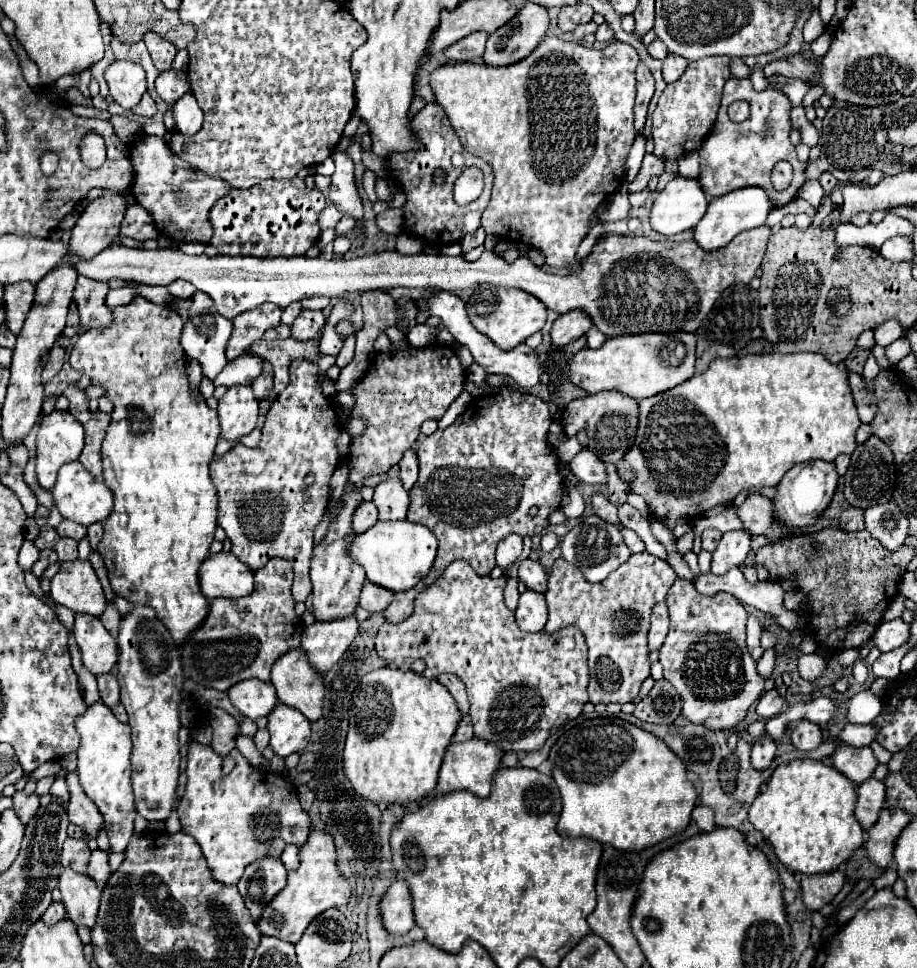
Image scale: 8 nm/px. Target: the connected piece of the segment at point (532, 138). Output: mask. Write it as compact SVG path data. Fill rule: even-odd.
M545 38L527 58L511 64L511 66L489 66L485 62L475 64L475 62L449 62L445 66L439 66L431 72L429 76L429 86L435 94L435 102L445 110L455 134L459 136L463 148L477 156L483 158L493 166L495 174L495 184L493 184L493 194L489 200L489 206L483 212L481 226L489 236L499 236L509 242L521 242L525 246L533 246L545 254L545 264L549 268L571 268L575 264L575 254L579 244L589 232L591 218L595 216L597 208L613 196L619 186L625 182L625 162L631 150L631 144L635 140L635 126L633 126L633 108L635 108L635 66L639 62L637 50L629 44L623 42L611 42L603 50L587 48L577 42L567 42L563 38Z

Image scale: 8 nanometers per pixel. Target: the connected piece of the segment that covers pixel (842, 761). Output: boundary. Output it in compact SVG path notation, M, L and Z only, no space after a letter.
M837 744L835 752L831 754L831 764L849 780L853 780L855 784L861 784L863 780L871 778L877 766L877 760L869 746L855 748L849 744Z

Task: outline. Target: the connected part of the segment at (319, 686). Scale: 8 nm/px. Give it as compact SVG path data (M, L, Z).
M289 650L271 668L271 684L277 690L277 698L303 712L309 720L321 718L323 708L323 678L317 674L303 650Z

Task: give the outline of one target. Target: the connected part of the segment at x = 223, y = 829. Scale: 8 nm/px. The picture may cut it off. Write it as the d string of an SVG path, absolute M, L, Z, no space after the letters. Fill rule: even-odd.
M189 742L187 786L177 804L181 832L191 834L203 850L213 878L233 886L247 864L261 856L281 856L287 844L305 844L309 836L309 814L301 808L295 786L271 772L253 768L237 748L230 752L235 768L223 774L223 756L211 746Z

